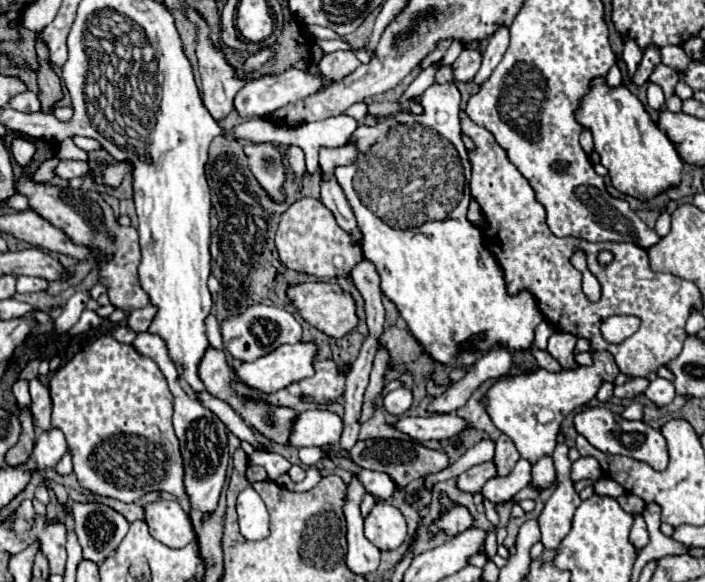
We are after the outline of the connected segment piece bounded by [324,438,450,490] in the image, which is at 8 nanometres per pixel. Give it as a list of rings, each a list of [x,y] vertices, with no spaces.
[[[358,440],[352,450],[342,450],[340,446],[332,446],[328,450],[324,450],[326,458],[348,458],[352,460],[356,466],[366,468],[366,470],[376,470],[376,472],[384,472],[390,476],[390,480],[398,486],[398,490],[404,490],[404,486],[408,486],[414,478],[420,478],[422,474],[428,472],[440,472],[444,468],[448,468],[448,456],[444,452],[436,452],[430,448],[424,448],[420,442],[414,440]]]

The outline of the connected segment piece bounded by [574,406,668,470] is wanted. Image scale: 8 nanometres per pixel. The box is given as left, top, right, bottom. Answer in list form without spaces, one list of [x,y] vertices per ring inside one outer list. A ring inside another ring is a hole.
[[[588,408],[582,410],[580,414],[576,414],[574,418],[576,430],[600,452],[604,454],[620,454],[620,456],[628,456],[634,458],[638,462],[646,462],[648,466],[652,466],[654,470],[664,470],[668,466],[668,448],[666,448],[666,440],[662,436],[660,430],[648,426],[642,420],[622,420],[618,414],[610,412],[608,408]]]

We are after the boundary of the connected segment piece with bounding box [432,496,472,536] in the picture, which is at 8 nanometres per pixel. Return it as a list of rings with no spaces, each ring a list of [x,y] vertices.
[[[442,496],[442,502],[448,506],[448,510],[446,510],[444,516],[432,526],[434,532],[444,530],[446,534],[456,536],[456,534],[460,534],[462,530],[466,530],[466,528],[472,526],[472,516],[470,516],[470,512],[468,512],[464,506],[452,504],[446,496]]]

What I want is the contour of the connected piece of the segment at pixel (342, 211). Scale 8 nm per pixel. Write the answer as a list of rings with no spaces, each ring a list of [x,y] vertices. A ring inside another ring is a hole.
[[[330,180],[330,182],[322,182],[320,186],[322,186],[322,204],[334,214],[338,226],[352,236],[352,242],[362,246],[362,234],[358,230],[354,212],[350,210],[350,204],[346,202],[346,196],[344,196],[340,184]]]

